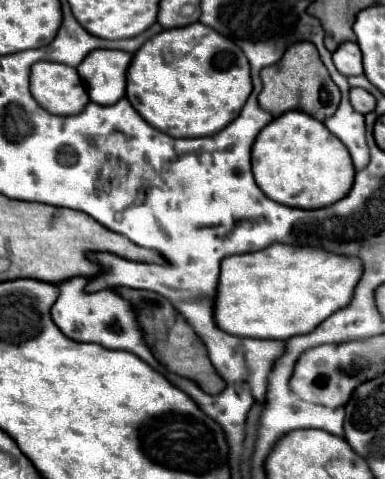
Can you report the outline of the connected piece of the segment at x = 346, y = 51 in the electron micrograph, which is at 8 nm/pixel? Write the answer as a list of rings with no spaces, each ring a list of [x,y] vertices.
[[[351,41],[339,45],[339,49],[333,53],[333,63],[335,63],[337,71],[343,73],[345,77],[361,75],[363,73],[361,49],[359,49],[357,43],[351,43]]]

